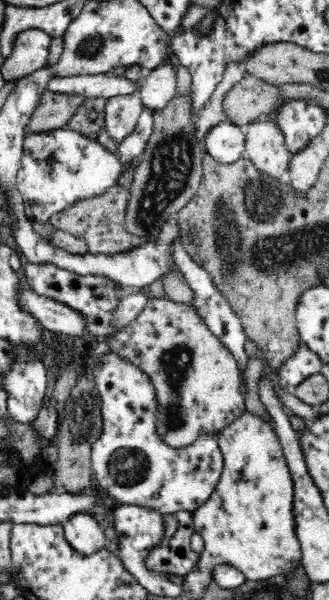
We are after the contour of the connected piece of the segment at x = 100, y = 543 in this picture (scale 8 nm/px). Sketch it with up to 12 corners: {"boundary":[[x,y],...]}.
{"boundary":[[75,512],[63,528],[80,555],[94,555],[109,542],[90,512]]}

